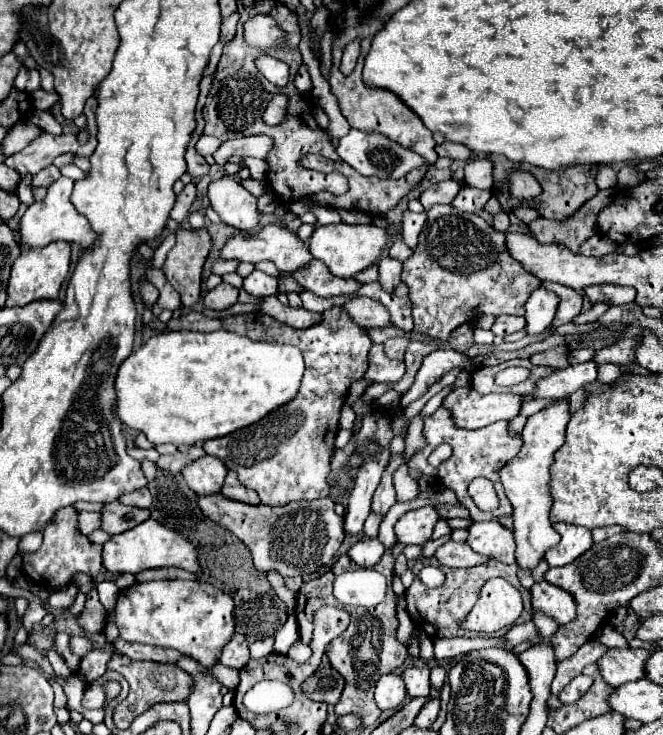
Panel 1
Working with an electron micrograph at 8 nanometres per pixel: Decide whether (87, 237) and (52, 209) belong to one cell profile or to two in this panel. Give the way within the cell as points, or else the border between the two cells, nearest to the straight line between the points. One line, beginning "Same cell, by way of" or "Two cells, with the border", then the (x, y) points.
Same cell, by way of (85, 237)

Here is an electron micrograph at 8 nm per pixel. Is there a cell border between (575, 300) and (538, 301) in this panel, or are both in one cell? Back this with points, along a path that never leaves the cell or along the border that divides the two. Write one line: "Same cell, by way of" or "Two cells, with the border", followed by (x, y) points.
Two cells, with the border (540, 287), (555, 292), (559, 297), (558, 310), (550, 327)

